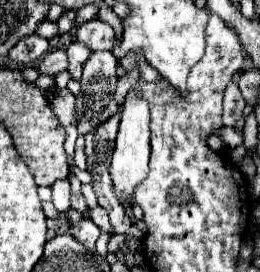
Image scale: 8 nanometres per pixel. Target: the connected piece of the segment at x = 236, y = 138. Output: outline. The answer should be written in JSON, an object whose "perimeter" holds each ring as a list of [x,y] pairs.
{"perimeter":[[[220,127],[220,129],[216,129],[214,133],[216,133],[216,135],[226,143],[226,147],[230,147],[230,149],[242,145],[242,133],[238,133],[234,127]]]}

